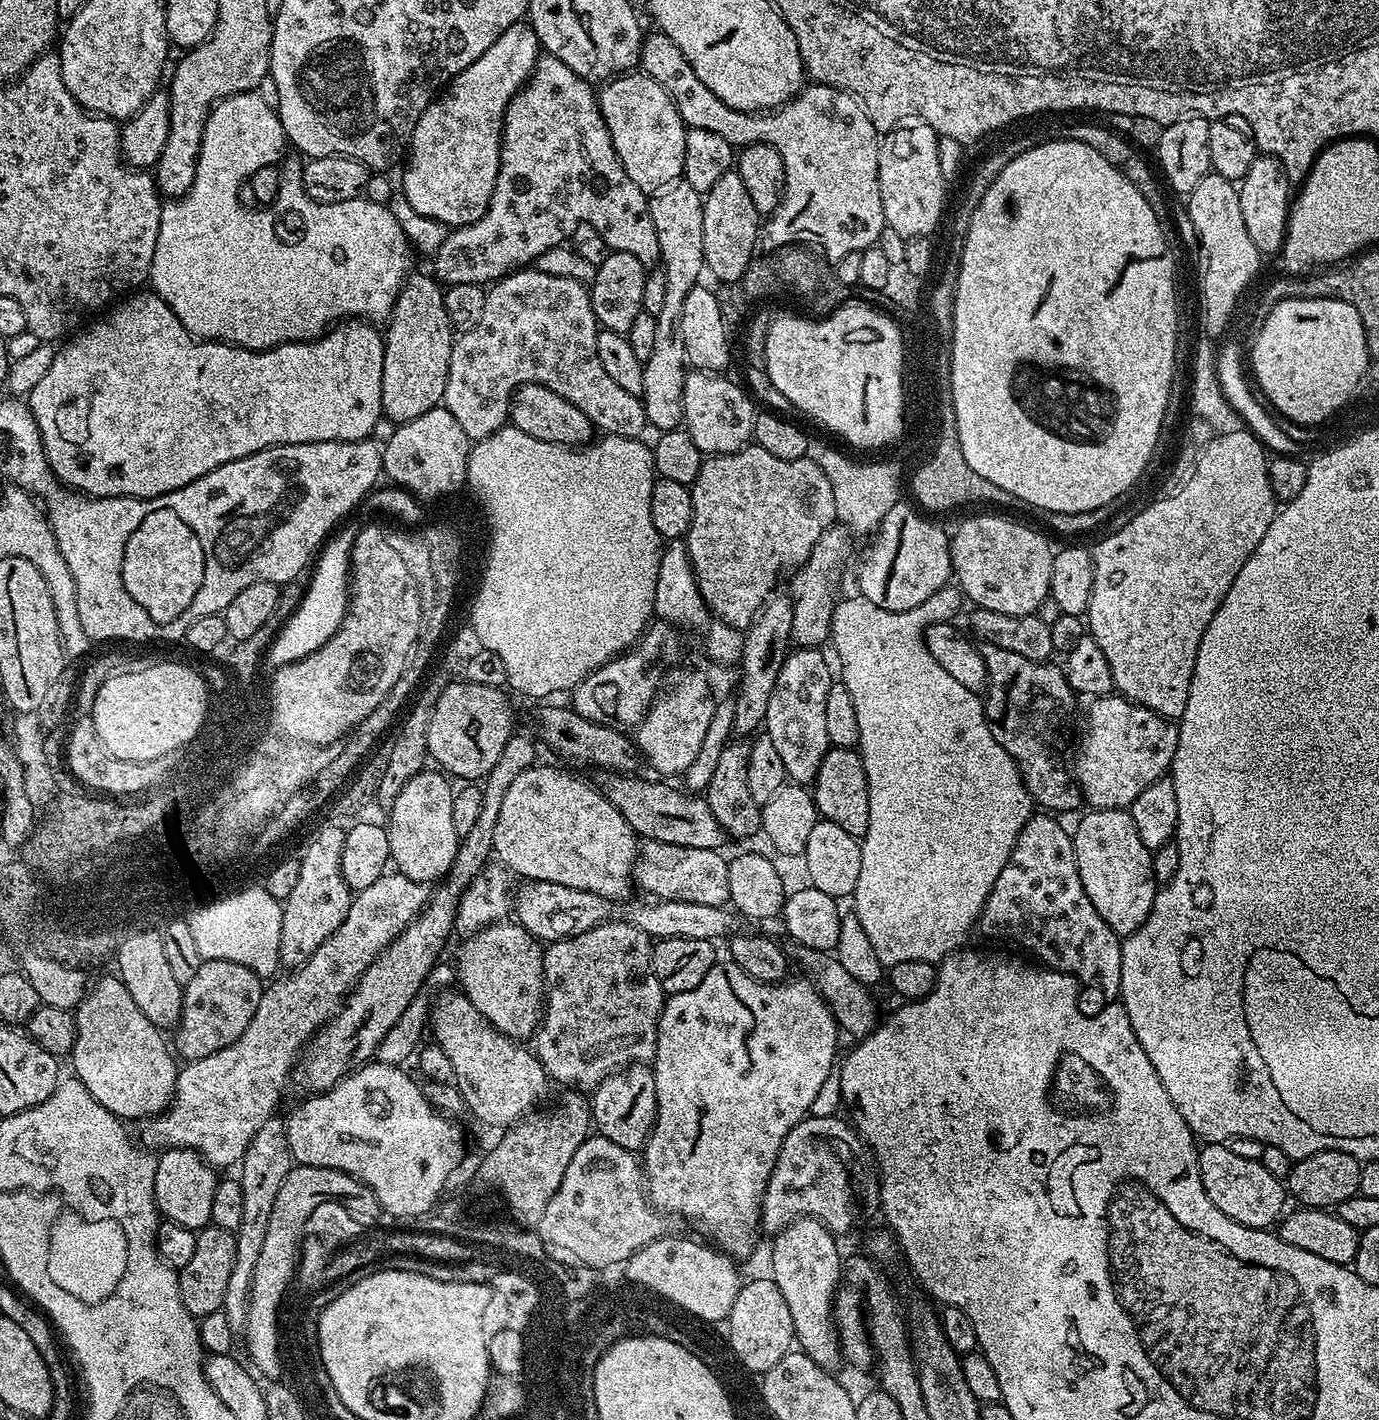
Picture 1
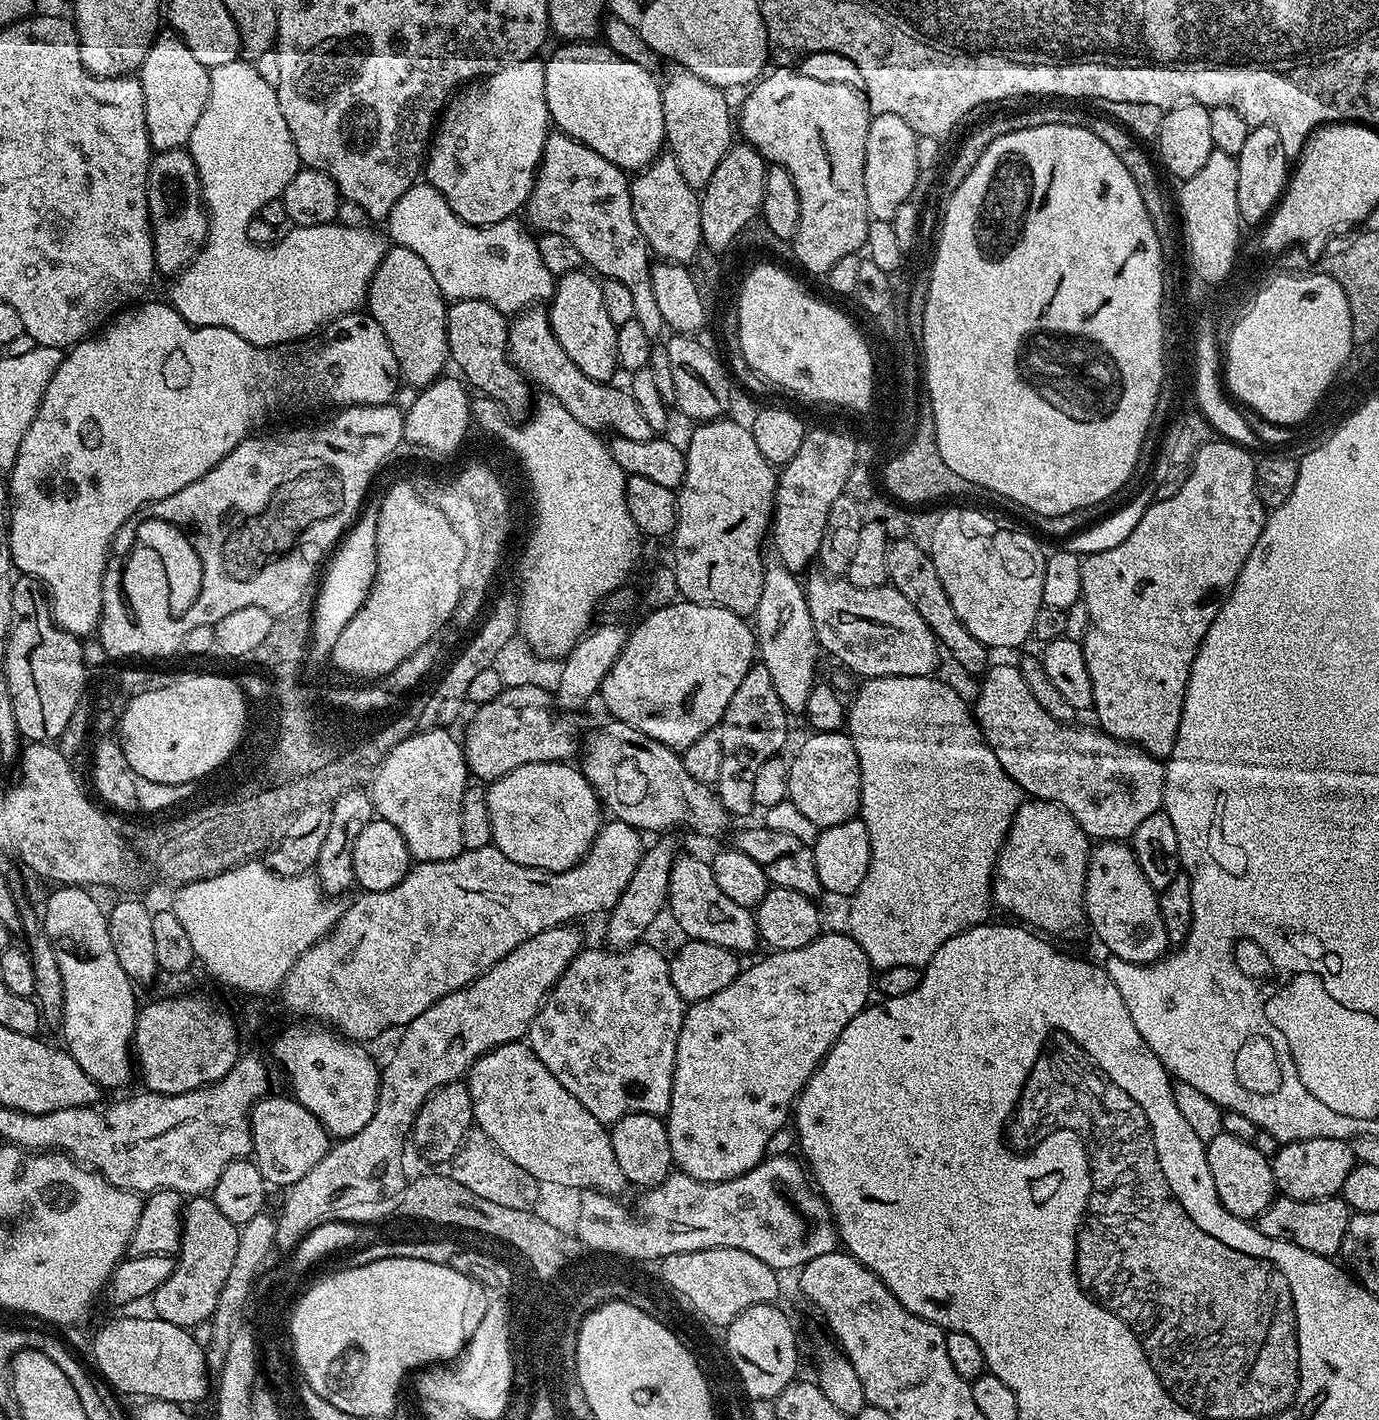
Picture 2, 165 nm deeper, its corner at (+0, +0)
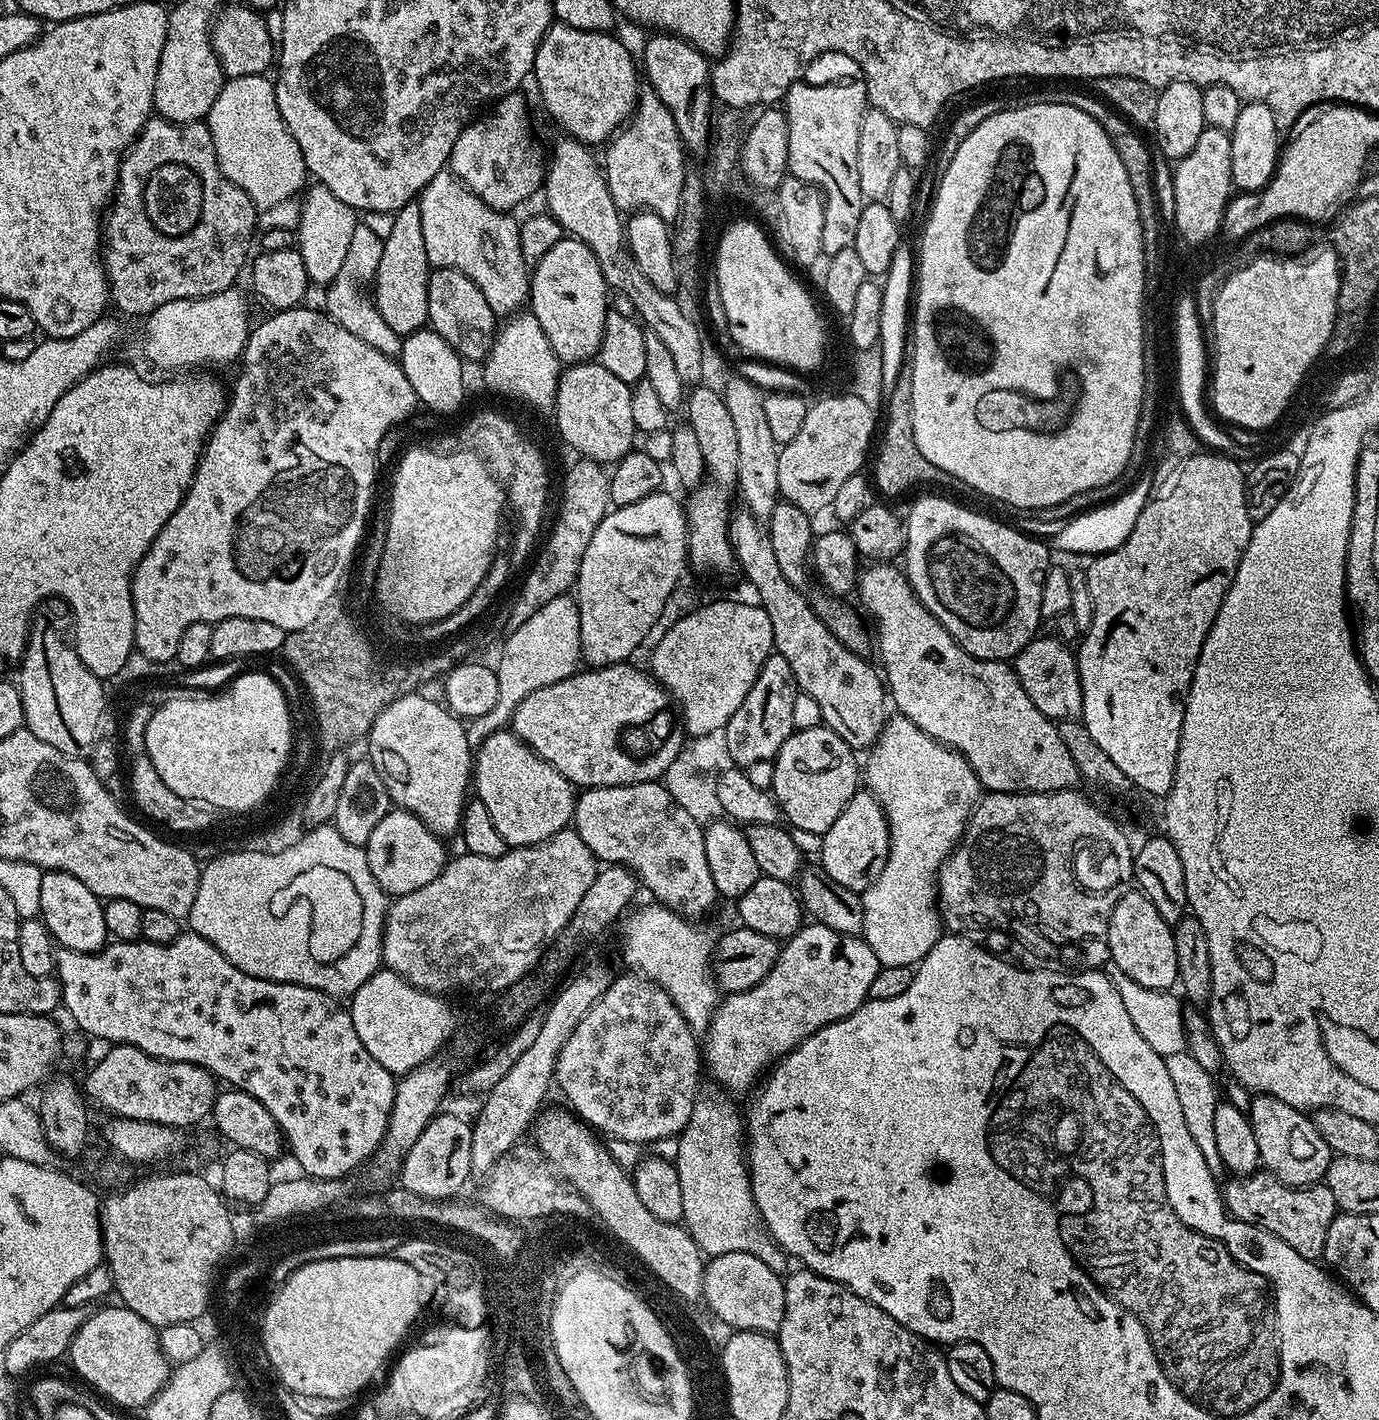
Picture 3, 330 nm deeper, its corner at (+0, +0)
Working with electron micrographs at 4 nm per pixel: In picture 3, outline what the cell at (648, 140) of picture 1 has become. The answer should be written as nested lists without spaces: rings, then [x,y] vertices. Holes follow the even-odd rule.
[[[554,22],[546,30],[546,34],[542,38],[542,42],[536,51],[534,58],[534,66],[532,72],[534,73],[534,80],[536,76],[536,84],[540,87],[540,96],[544,99],[544,108],[565,128],[567,135],[571,139],[579,140],[582,144],[589,146],[603,145],[605,142],[612,139],[617,132],[620,131],[622,125],[631,117],[632,113],[636,111],[636,102],[638,99],[638,87],[636,88],[636,72],[638,76],[638,64],[632,61],[632,56],[628,53],[628,48],[620,40],[615,40],[615,35],[607,32],[591,32],[590,30],[578,30],[574,26],[566,26],[565,24]]]

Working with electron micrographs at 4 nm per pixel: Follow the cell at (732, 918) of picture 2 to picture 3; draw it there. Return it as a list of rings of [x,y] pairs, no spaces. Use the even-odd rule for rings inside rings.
[[[642,782],[613,788],[586,788],[576,797],[576,809],[572,815],[576,833],[599,861],[620,864],[635,872],[639,883],[648,887],[653,901],[663,904],[671,912],[677,912],[685,920],[700,919],[715,906],[718,893],[714,878],[710,878],[710,866],[706,862],[704,828],[674,800],[660,782]]]

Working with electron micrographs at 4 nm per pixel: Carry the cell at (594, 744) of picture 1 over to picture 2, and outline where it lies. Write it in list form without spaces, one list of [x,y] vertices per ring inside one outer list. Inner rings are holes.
[[[609,719],[608,725],[605,728],[596,728],[592,733],[585,735],[582,740],[582,757],[584,756],[584,764],[582,763],[582,771],[585,778],[590,782],[590,786],[596,792],[597,797],[605,809],[612,811],[611,815],[615,819],[626,822],[630,826],[634,826],[641,833],[656,832],[652,834],[660,834],[665,830],[670,830],[674,824],[681,824],[684,828],[689,828],[692,832],[697,832],[700,836],[705,836],[706,839],[712,840],[715,836],[720,836],[728,828],[730,817],[726,806],[722,806],[722,802],[716,797],[715,791],[709,785],[698,782],[698,778],[694,778],[690,774],[690,770],[686,770],[681,753],[674,748],[668,748],[662,742],[654,742],[654,738],[646,738],[646,734],[642,734],[638,730],[634,730],[634,726],[626,726],[621,720]]]

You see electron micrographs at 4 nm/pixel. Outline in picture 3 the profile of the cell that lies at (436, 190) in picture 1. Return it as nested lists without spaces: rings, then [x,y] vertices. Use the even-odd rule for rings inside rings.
[[[514,91],[503,96],[495,101],[489,116],[473,119],[462,134],[458,134],[458,142],[454,142],[454,150],[448,159],[448,168],[464,183],[464,187],[496,212],[511,213],[516,210],[512,208],[526,203],[535,192],[537,195],[546,175],[546,156],[540,153],[532,137],[528,104],[520,95],[519,91]]]

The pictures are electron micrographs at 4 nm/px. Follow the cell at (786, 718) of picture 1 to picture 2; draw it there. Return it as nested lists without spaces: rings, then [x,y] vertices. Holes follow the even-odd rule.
[[[772,562],[765,567],[762,598],[758,598],[754,613],[754,631],[759,663],[770,670],[770,679],[774,682],[774,690],[778,690],[782,706],[789,714],[803,713],[806,698],[810,698],[810,690],[818,680],[818,645],[801,577],[782,563]]]

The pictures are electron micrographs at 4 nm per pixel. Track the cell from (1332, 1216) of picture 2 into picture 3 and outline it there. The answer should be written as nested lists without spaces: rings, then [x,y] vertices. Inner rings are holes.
[[[1257,1170],[1251,1176],[1229,1181],[1228,1185],[1223,1185],[1222,1195],[1224,1207],[1233,1220],[1253,1224],[1255,1228],[1282,1238],[1282,1242],[1286,1242],[1286,1246],[1294,1246],[1302,1258],[1319,1261],[1323,1257],[1330,1222],[1334,1222],[1338,1215],[1334,1194],[1330,1194],[1327,1184],[1321,1182],[1307,1188],[1292,1188],[1267,1170]]]

